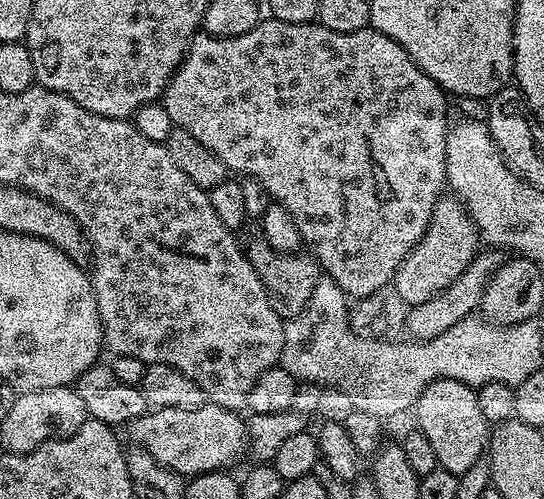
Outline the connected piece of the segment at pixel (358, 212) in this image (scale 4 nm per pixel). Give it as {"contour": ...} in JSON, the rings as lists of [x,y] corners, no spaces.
{"contour":[[[269,17],[263,18],[256,29],[240,33],[240,37],[216,37],[199,33],[190,43],[185,59],[174,72],[160,102],[168,109],[174,126],[192,133],[200,145],[212,149],[231,172],[239,176],[256,177],[268,189],[271,200],[277,201],[292,213],[296,225],[300,225],[302,242],[309,254],[318,260],[319,268],[337,285],[347,297],[355,299],[376,294],[391,286],[394,270],[408,257],[408,253],[420,241],[428,229],[432,209],[443,194],[446,181],[446,99],[447,92],[428,73],[424,73],[412,61],[412,57],[392,37],[367,26],[359,31],[336,33],[317,21],[312,23],[289,23]]]}

